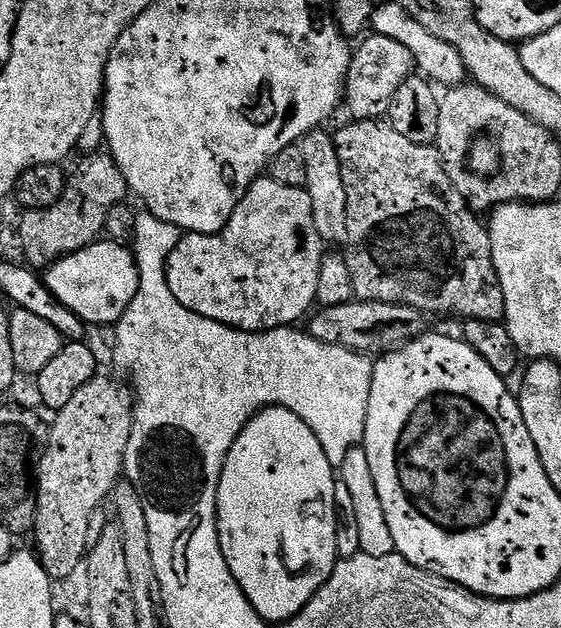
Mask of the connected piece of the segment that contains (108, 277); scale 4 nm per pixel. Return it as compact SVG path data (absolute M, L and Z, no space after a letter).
M96 240L91 245L81 248L76 254L67 254L63 258L58 258L45 270L47 291L58 302L65 304L65 308L69 308L85 324L95 328L118 323L119 317L129 308L129 304L133 304L133 296L137 296L139 291L139 269L135 263L134 253L122 242L103 241Z

